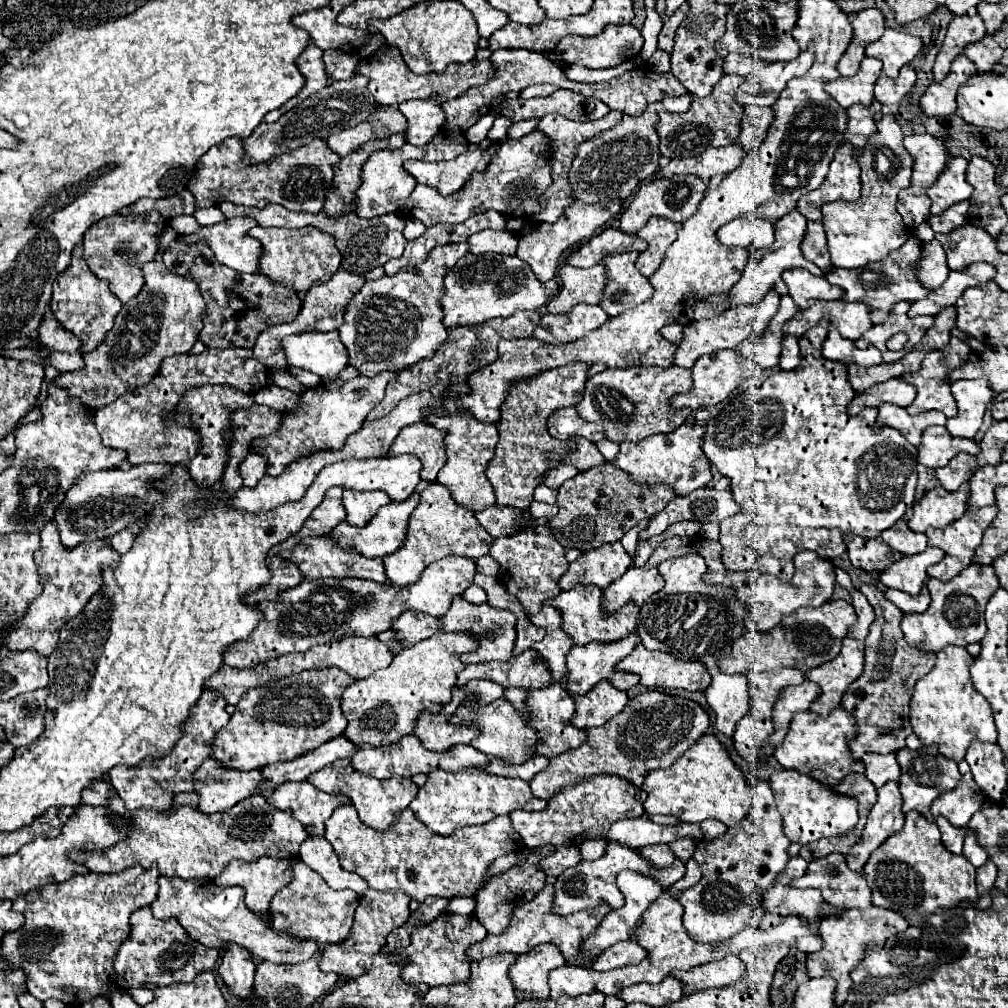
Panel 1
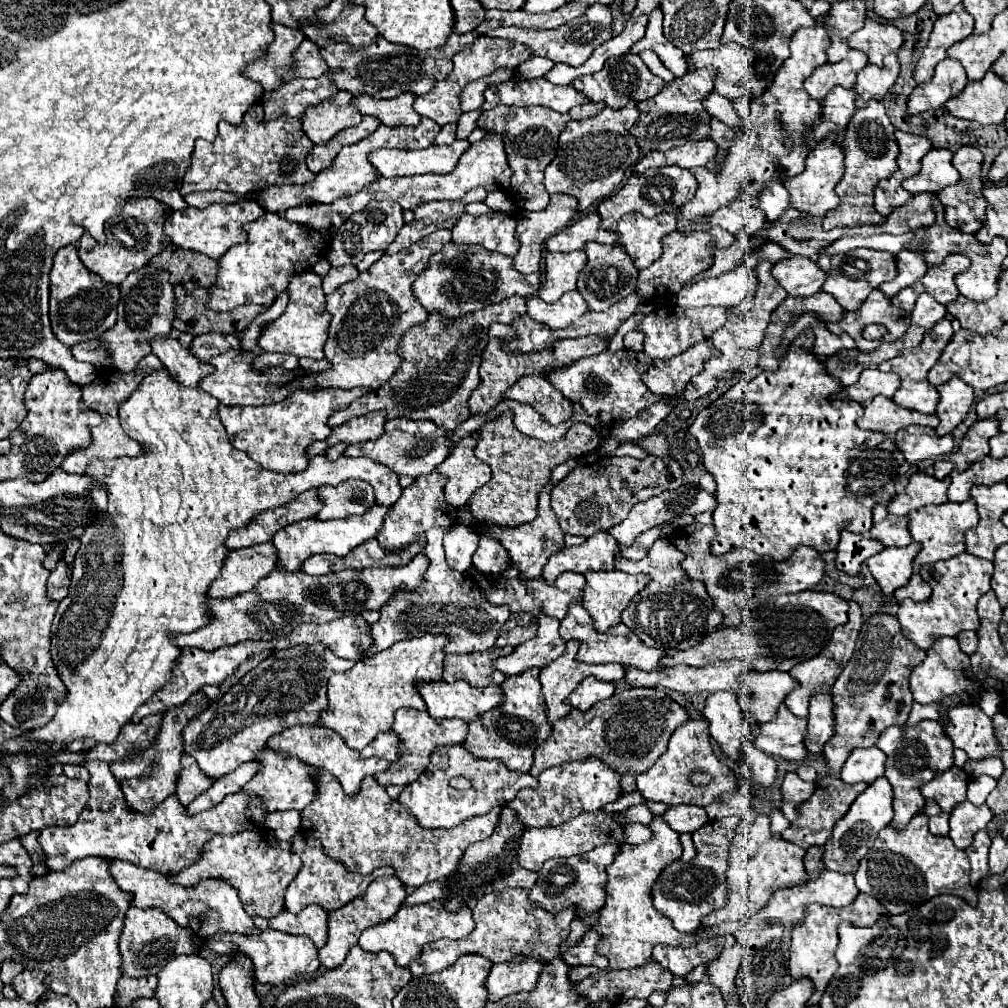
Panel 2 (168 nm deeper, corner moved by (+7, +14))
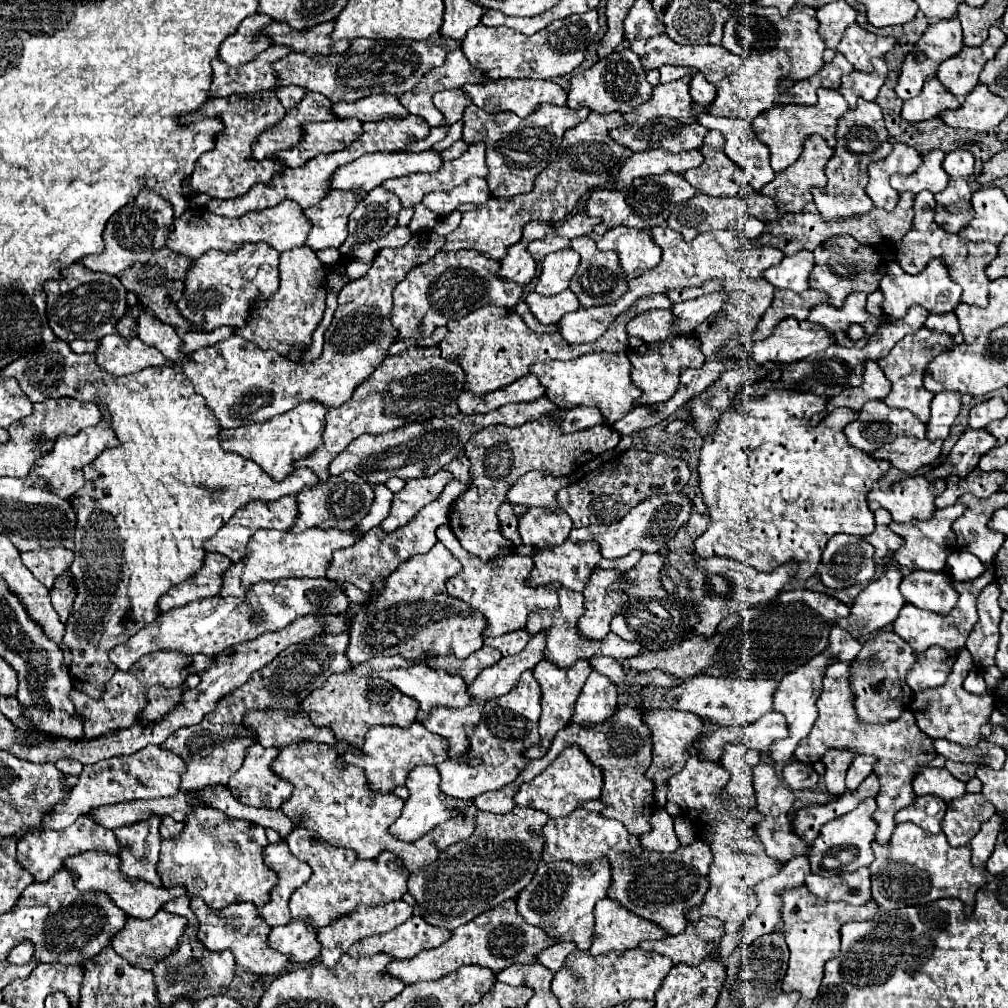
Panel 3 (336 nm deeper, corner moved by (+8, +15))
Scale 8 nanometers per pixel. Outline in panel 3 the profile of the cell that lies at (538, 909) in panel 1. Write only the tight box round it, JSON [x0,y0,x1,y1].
[386,901,556,985]

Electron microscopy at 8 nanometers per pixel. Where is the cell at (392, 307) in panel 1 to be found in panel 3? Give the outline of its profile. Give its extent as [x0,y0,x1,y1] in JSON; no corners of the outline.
[182,231,444,429]

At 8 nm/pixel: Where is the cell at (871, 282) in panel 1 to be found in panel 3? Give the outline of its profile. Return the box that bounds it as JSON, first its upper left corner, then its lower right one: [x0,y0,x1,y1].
[810,233,884,307]

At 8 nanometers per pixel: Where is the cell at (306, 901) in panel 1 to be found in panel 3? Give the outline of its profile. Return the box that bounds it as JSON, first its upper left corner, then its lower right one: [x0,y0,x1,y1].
[268,919,320,963]

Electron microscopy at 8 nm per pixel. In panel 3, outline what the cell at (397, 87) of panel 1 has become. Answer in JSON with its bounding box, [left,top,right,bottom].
[272,35,460,103]

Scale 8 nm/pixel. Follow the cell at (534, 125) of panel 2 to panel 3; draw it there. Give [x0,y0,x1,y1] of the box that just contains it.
[462,105,590,197]

